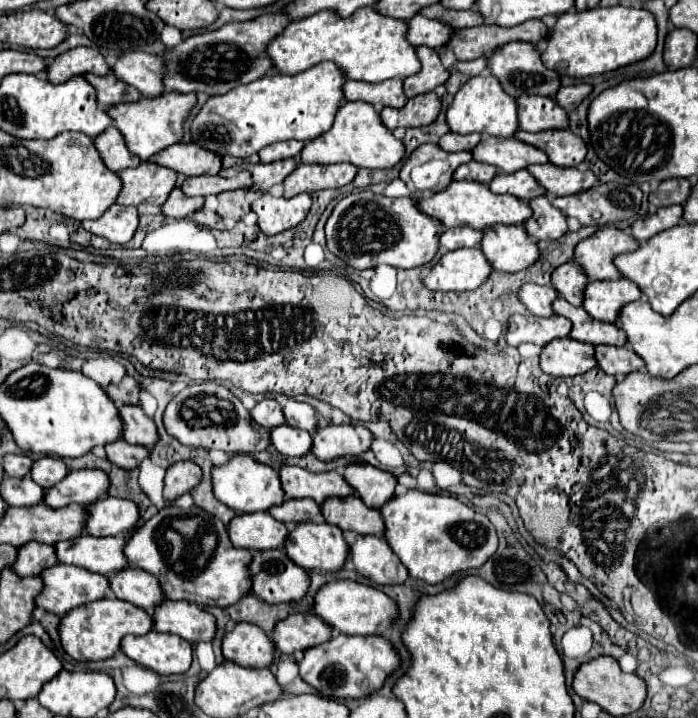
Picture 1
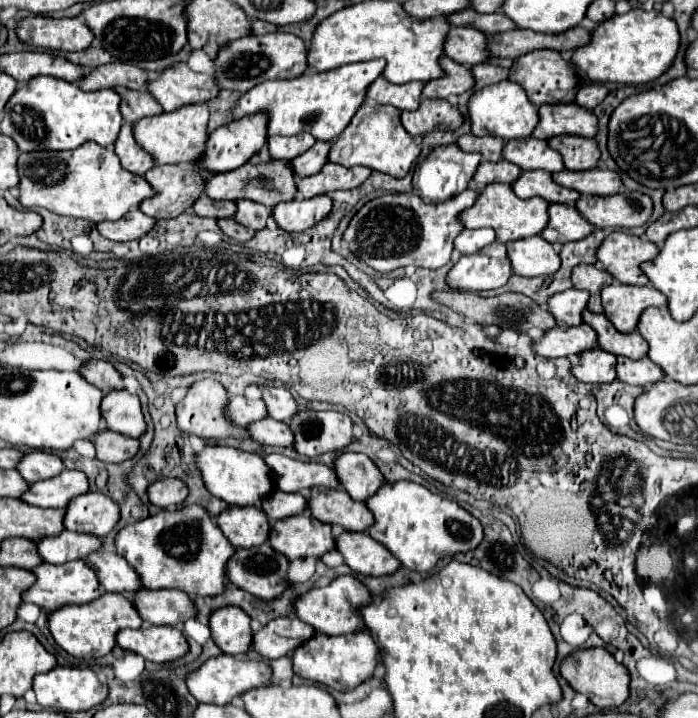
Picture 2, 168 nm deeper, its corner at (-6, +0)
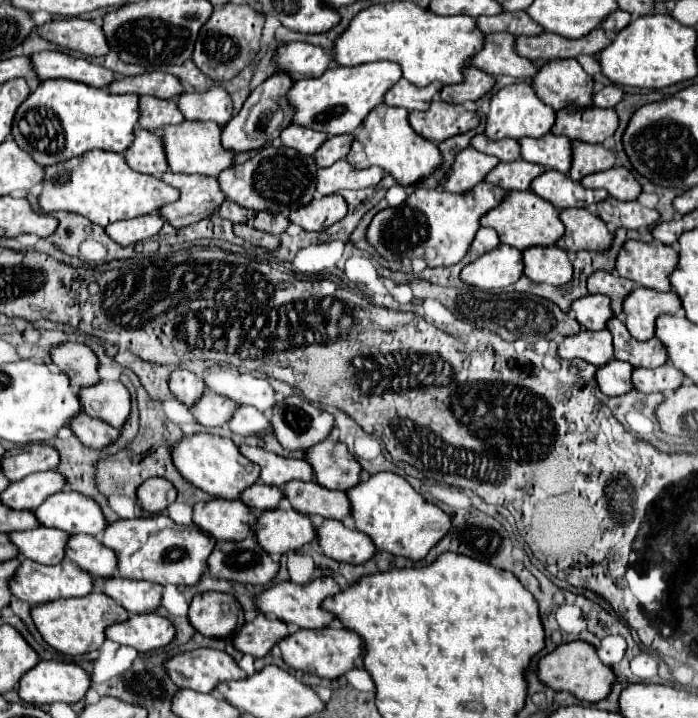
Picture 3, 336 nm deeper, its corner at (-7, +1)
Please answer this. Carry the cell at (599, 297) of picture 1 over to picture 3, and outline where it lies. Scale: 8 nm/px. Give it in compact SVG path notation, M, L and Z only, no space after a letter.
M636 287L630 297L622 303L624 325L630 335L638 341L648 341L654 337L654 321L662 313L680 311L680 297L674 291L654 291L646 287Z

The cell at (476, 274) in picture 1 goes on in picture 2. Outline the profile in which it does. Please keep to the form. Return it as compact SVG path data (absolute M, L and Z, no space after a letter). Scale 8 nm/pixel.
M493 242L479 250L477 254L463 256L447 274L447 284L453 290L489 290L505 286L511 278L511 260L507 256L505 244Z

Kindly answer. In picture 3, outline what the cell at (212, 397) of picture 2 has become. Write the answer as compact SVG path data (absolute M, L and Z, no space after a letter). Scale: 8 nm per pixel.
M178 369L170 375L170 391L188 409L190 409L190 405L194 405L194 401L198 401L198 397L202 397L202 393L208 393L202 377L194 375L192 371L186 371L186 369Z

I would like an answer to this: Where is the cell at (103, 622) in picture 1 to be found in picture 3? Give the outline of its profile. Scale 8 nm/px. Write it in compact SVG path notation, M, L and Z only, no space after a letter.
M90 593L82 599L62 599L36 605L32 607L32 619L50 647L58 649L64 655L84 655L90 651L98 651L106 641L106 627L126 621L128 613L112 597L106 597L104 593Z

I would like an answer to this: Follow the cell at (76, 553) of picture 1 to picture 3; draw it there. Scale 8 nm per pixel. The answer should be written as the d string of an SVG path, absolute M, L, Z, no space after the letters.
M38 527L30 531L14 531L10 533L10 541L18 545L22 557L32 559L42 565L58 565L66 557L66 541L68 533L50 527Z

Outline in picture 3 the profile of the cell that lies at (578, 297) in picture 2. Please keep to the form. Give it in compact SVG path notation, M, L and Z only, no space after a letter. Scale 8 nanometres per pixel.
M586 295L578 297L570 305L570 317L574 317L584 329L598 331L606 327L606 321L612 317L610 299L606 295Z

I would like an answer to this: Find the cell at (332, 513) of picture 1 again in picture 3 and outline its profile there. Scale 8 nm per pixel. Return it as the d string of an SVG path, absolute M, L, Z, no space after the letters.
M290 481L284 489L284 495L292 507L304 515L320 515L336 521L344 521L352 515L352 505L346 493L330 491L314 481Z

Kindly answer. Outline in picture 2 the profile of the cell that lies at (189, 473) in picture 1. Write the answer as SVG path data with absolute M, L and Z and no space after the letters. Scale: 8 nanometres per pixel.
M165 478L165 480L157 480L147 488L149 494L149 502L153 506L159 508L169 508L171 504L183 504L187 490L185 484L177 478Z

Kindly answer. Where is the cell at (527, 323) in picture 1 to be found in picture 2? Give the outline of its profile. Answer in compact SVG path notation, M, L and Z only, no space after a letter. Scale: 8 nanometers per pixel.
M557 326L549 330L543 338L533 342L533 348L543 358L561 358L571 354L581 354L585 350L597 348L597 332L589 326Z

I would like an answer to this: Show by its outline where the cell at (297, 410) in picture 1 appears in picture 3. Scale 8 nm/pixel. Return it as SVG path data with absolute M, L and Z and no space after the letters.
M212 367L204 373L206 385L236 403L254 405L270 417L270 409L276 405L276 391L264 377L254 377L252 373L240 373L236 367Z

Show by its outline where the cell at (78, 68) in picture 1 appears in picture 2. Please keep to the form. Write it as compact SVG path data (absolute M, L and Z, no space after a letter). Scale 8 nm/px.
M105 64L95 68L85 82L81 82L83 90L105 90L115 86L125 86L133 90L145 90L149 82L149 76L143 68L137 68L133 64Z

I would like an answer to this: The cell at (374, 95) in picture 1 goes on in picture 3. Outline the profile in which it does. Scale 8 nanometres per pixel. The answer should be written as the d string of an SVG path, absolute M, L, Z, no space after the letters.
M400 79L394 87L390 87L386 91L384 103L386 105L394 105L394 107L404 107L408 111L416 109L416 111L426 111L430 107L432 97L440 91L442 83L434 81L426 87L416 87L406 79Z

